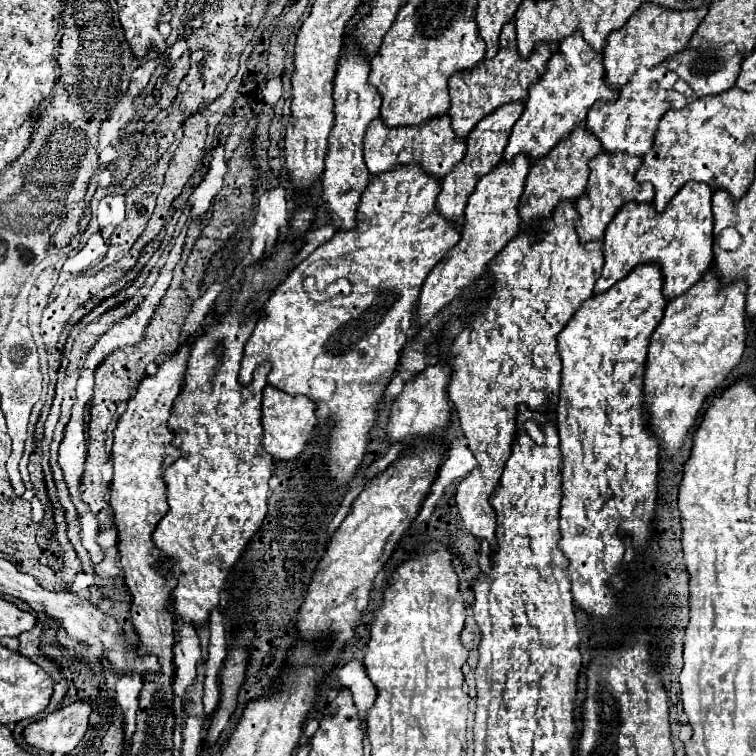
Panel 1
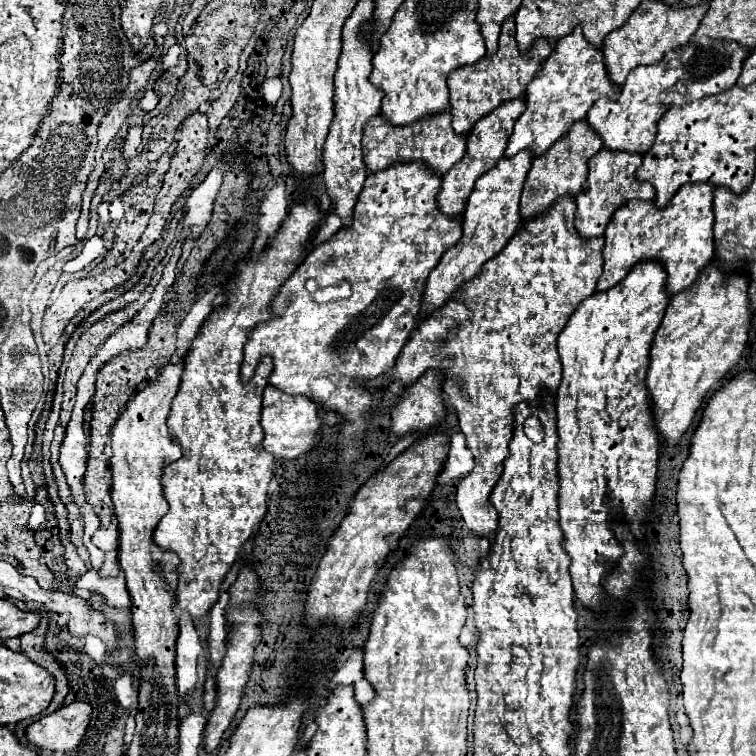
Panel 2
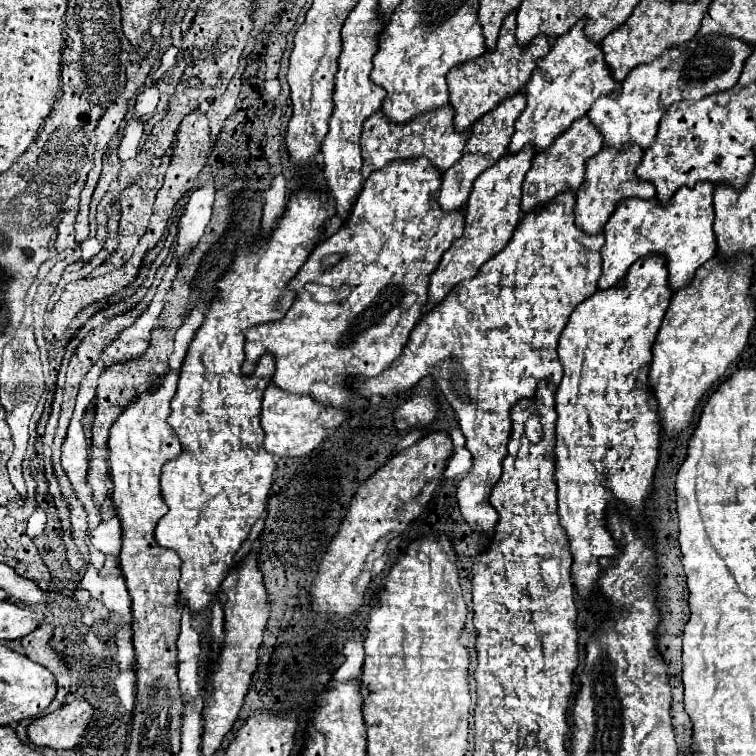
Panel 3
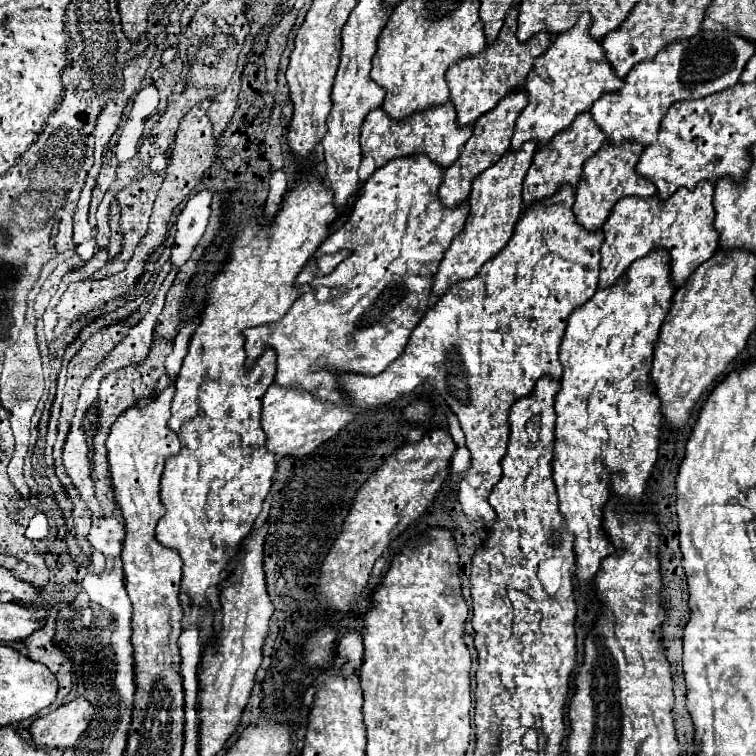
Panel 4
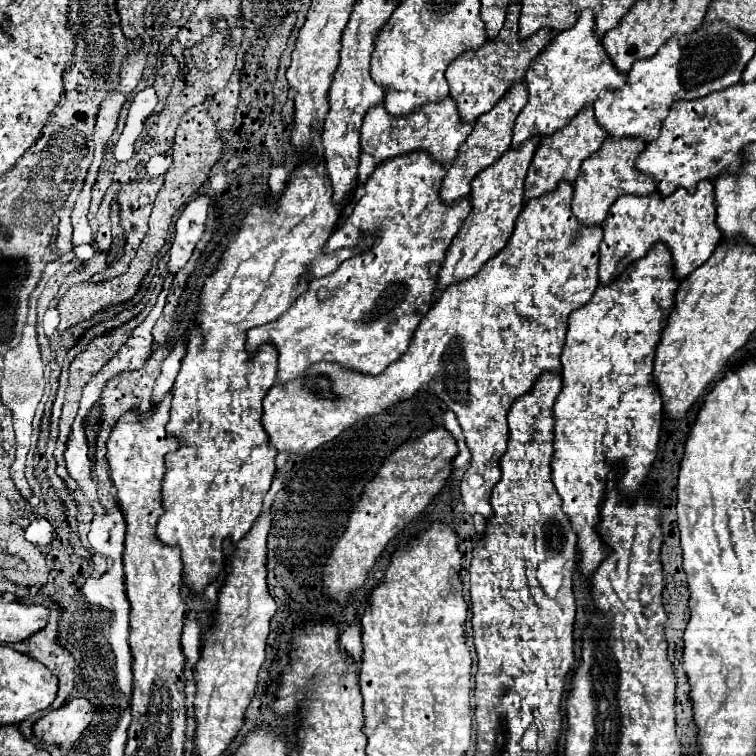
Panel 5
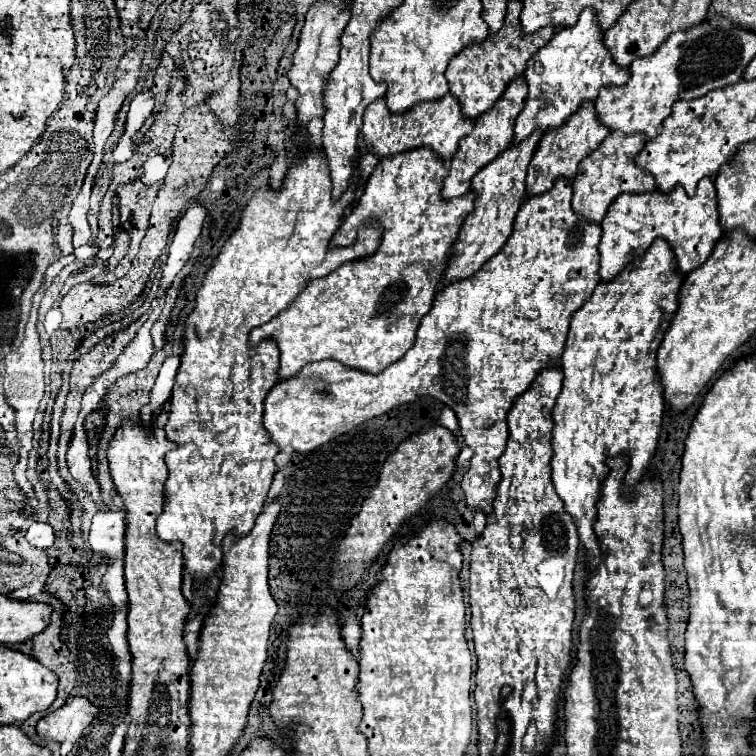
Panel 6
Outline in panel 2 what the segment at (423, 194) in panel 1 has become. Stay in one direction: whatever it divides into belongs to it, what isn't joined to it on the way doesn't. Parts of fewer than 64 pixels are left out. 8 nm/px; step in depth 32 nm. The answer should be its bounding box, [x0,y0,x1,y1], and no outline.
[242,160,462,468]

